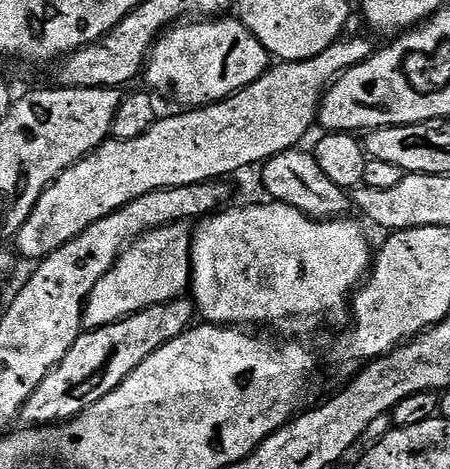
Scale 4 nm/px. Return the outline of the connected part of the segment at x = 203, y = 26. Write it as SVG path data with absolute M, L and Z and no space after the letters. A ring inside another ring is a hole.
M221 16L207 20L192 20L187 24L176 24L163 31L152 43L146 59L149 91L161 94L164 98L173 98L180 108L199 108L209 102L222 102L230 95L258 80L270 68L270 55L266 47L257 40L250 28L239 17Z

